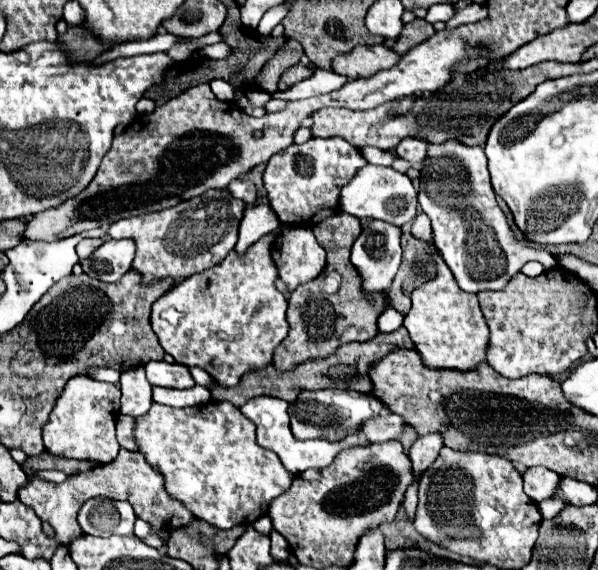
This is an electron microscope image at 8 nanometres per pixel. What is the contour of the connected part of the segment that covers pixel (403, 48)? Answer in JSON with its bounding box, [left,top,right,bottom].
[392,18,436,54]

